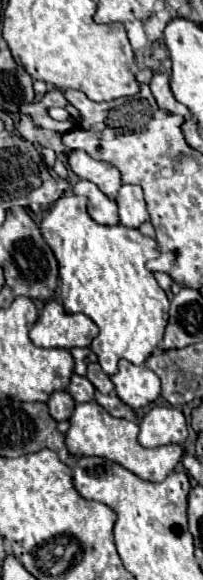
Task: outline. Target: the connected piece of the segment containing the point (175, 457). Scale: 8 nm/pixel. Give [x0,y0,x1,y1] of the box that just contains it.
[65,401,183,483]

